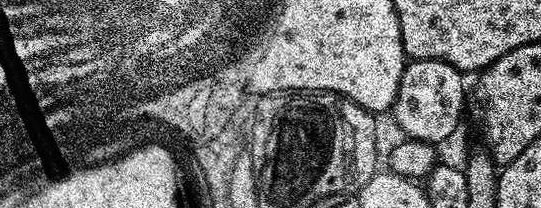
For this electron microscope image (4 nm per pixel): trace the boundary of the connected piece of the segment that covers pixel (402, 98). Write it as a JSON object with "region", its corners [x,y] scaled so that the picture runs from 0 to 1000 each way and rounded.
{"region":[[[804,284],[780,293],[758,288],[745,341],[745,380],[738,380],[738,438],[730,457],[730,495],[723,529],[723,567],[743,620],[750,663],[787,678],[789,692],[815,707],[823,673],[852,601],[852,538],[863,524],[861,375],[850,332],[834,322],[834,303],[819,303]]]}

